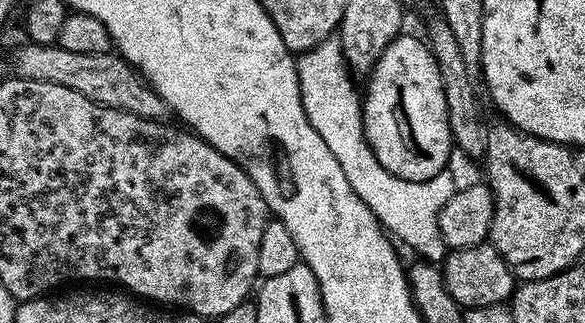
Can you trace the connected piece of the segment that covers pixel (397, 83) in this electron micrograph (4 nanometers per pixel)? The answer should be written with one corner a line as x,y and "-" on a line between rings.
400,35
385,47
372,67
366,91
362,94
363,134
377,155
377,163
393,175
410,181
433,179
448,168
453,142
447,112
441,71
433,59
426,40

